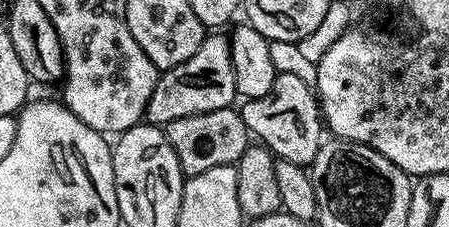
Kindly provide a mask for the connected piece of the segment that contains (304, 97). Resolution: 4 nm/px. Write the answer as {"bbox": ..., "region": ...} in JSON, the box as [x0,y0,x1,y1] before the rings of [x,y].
{"bbox":[241,73,325,167],"region":[[[280,73],[268,93],[244,100],[242,104],[241,112],[250,136],[266,145],[276,158],[302,167],[313,163],[325,140],[325,122],[316,90],[310,84],[295,74]]]}

